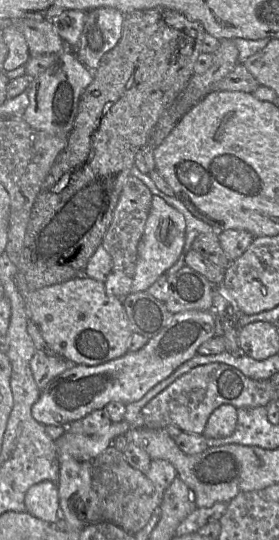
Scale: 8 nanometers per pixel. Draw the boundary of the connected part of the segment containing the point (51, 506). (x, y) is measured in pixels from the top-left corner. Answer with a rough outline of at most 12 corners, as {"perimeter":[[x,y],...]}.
{"perimeter":[[58,484],[26,493],[27,512],[50,524],[61,519]]}

